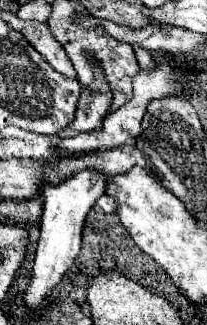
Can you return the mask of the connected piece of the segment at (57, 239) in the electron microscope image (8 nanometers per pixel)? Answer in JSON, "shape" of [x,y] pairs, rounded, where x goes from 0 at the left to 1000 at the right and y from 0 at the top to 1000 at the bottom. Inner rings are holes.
{"shape":[[[391,523],[372,529],[372,542],[343,542],[295,566],[217,566],[217,578],[198,585],[208,591],[208,640],[198,640],[198,677],[188,677],[198,732],[179,751],[150,874],[140,874],[140,892],[121,898],[121,935],[140,948],[188,948],[208,935],[217,911],[246,905],[266,874],[304,855],[304,843],[382,782],[411,665],[459,634],[469,609],[507,597],[507,554],[517,542],[488,542],[488,529]]]}

